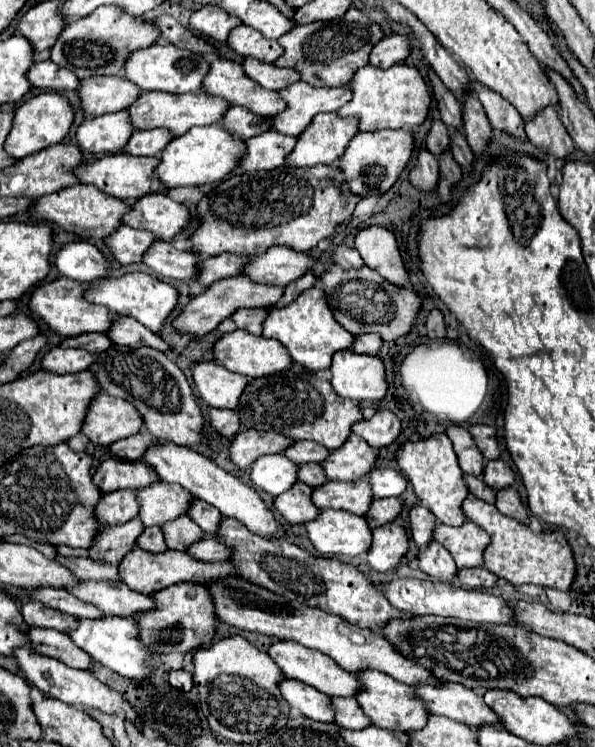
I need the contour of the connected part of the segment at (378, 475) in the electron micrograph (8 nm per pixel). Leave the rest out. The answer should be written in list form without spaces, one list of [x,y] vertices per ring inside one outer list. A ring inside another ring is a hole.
[[[376,468],[370,472],[368,478],[370,478],[370,484],[372,484],[376,498],[400,496],[408,486],[404,474],[394,468]]]

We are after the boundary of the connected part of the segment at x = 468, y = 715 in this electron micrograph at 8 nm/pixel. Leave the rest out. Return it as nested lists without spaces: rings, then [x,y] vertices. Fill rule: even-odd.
[[[440,684],[440,686],[418,686],[418,696],[428,704],[432,714],[446,716],[450,720],[462,722],[470,728],[480,728],[488,724],[500,724],[502,720],[486,706],[482,696],[474,694],[462,684]]]

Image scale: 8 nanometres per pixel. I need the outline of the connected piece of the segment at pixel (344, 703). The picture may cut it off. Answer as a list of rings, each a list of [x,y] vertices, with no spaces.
[[[332,698],[332,708],[336,712],[336,724],[346,730],[364,730],[372,724],[358,706],[356,698]]]

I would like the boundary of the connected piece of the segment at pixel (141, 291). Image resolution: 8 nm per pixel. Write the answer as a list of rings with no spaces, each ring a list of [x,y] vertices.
[[[134,272],[134,274],[120,276],[120,278],[100,280],[98,286],[94,286],[86,292],[86,300],[106,306],[112,314],[136,318],[140,324],[144,324],[146,328],[150,328],[152,332],[158,334],[164,328],[164,322],[170,318],[170,314],[174,312],[174,308],[178,304],[178,290],[172,288],[170,284],[154,278],[154,276]]]

